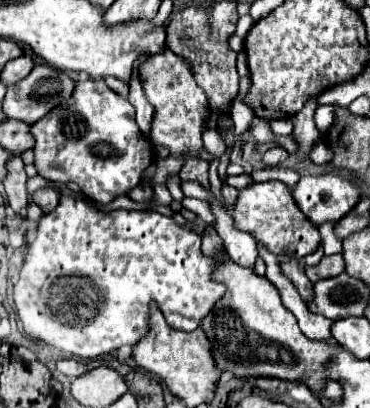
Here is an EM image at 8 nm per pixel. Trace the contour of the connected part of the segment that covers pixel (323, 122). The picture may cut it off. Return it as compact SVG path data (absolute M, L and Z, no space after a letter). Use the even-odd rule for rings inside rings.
M321 105L317 107L314 115L314 121L322 135L325 135L326 131L332 127L334 119L335 111L333 105Z

